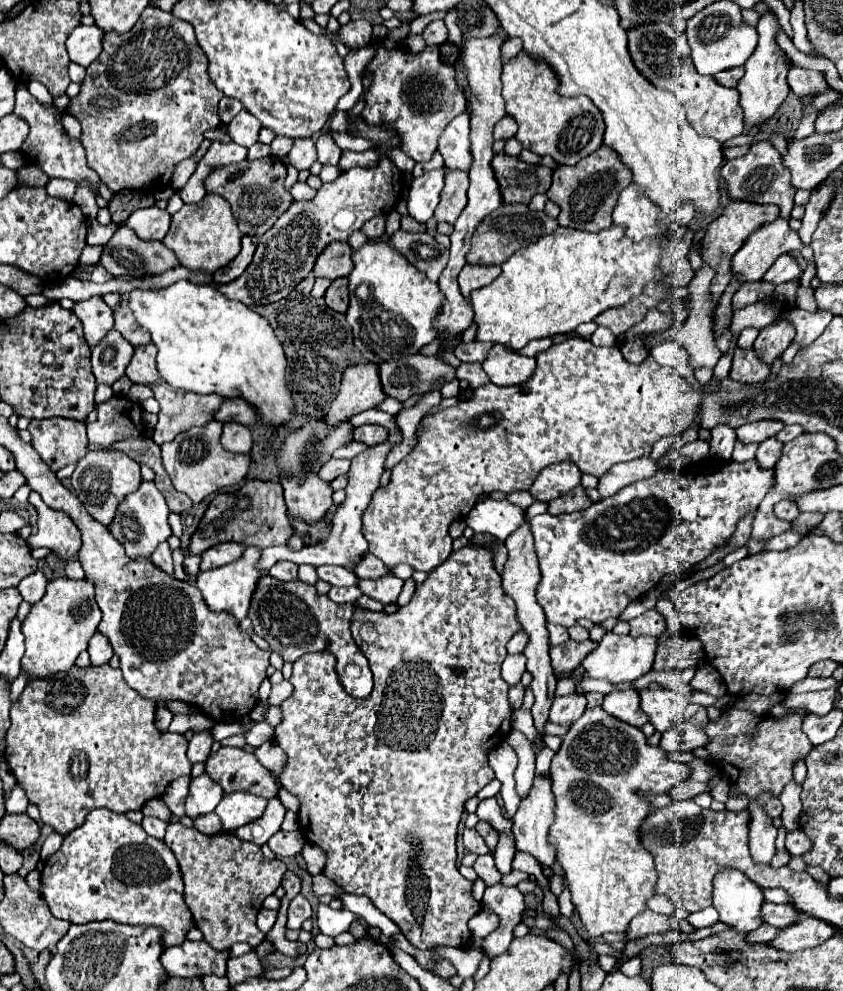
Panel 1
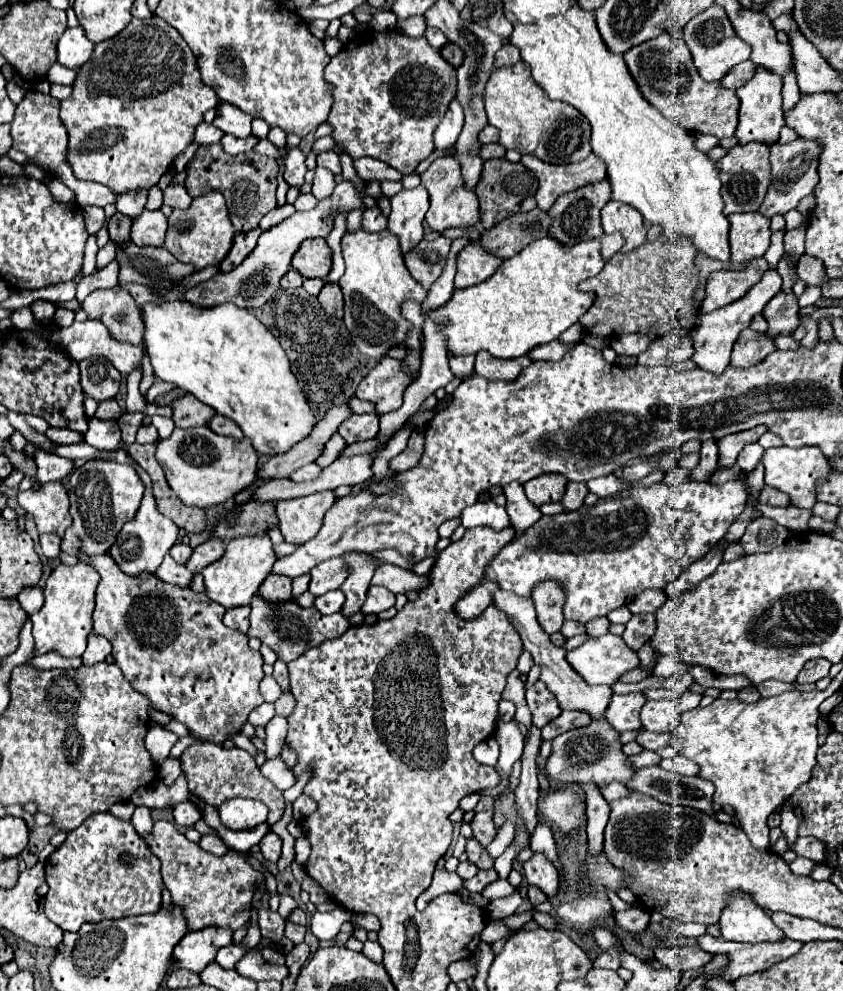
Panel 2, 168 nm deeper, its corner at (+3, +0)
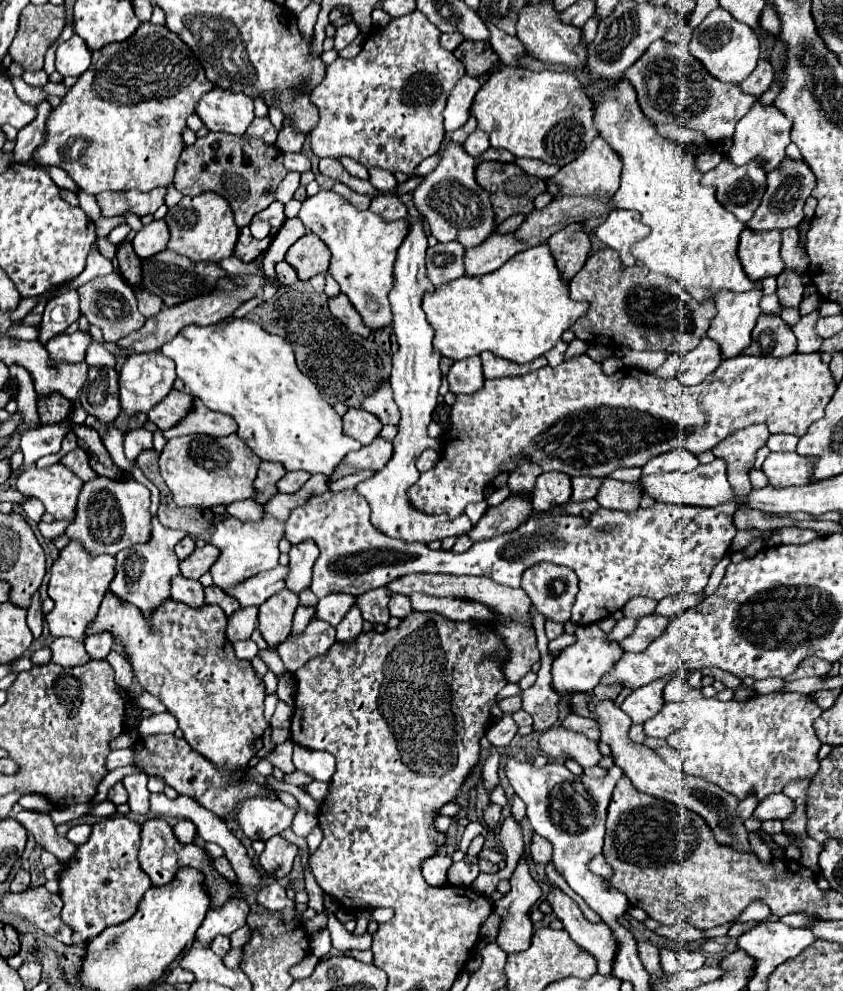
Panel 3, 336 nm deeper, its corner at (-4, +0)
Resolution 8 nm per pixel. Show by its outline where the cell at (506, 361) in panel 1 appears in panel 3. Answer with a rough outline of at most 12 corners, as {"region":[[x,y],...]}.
{"region":[[483,351],[485,379],[523,375],[547,365],[545,357],[531,363],[511,363]]}

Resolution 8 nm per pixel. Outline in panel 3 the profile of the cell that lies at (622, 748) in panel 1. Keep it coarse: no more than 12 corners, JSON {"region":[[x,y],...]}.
{"region":[[561,725],[541,733],[539,749],[553,759],[595,767],[595,741]]}

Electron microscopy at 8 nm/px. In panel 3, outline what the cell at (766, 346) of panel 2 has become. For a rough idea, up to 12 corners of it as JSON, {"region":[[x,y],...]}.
{"region":[[761,313],[745,355],[787,357],[797,351],[779,315]]}

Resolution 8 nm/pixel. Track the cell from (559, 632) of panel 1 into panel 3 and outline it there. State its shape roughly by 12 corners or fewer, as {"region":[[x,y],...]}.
{"region":[[535,563],[521,589],[545,619],[565,623],[577,575]]}

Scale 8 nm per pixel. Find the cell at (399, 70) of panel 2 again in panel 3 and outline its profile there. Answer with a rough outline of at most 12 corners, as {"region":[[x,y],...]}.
{"region":[[413,11],[311,93],[317,157],[407,175],[463,63]]}

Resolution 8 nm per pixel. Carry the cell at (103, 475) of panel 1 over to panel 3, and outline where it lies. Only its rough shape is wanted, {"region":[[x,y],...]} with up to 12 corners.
{"region":[[83,485],[67,537],[117,555],[151,535],[149,489]]}

